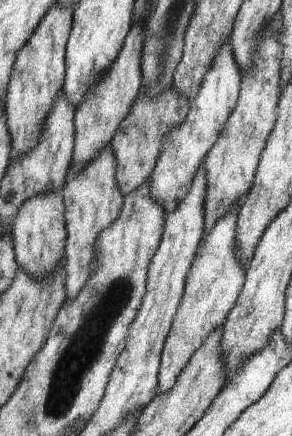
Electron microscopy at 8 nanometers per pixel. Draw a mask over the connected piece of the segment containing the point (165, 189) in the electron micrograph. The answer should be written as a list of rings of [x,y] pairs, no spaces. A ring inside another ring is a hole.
[[[230,40],[222,46],[216,62],[204,77],[198,98],[192,103],[186,122],[182,122],[178,128],[172,128],[164,138],[164,150],[150,178],[150,194],[166,210],[166,214],[174,212],[186,200],[200,166],[205,164],[208,153],[220,140],[220,134],[224,134],[228,118],[236,110],[242,81],[242,72],[234,58],[234,46]]]

